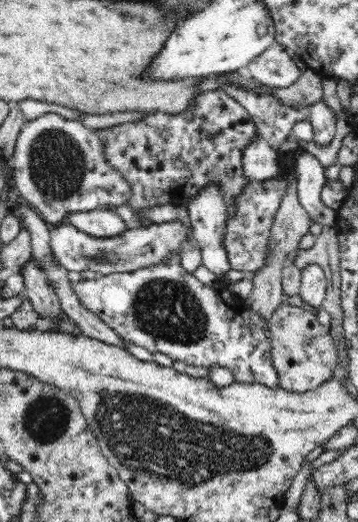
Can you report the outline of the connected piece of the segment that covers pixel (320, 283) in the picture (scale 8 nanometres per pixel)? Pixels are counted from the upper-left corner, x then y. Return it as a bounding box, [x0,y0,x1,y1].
[298,264,327,320]

